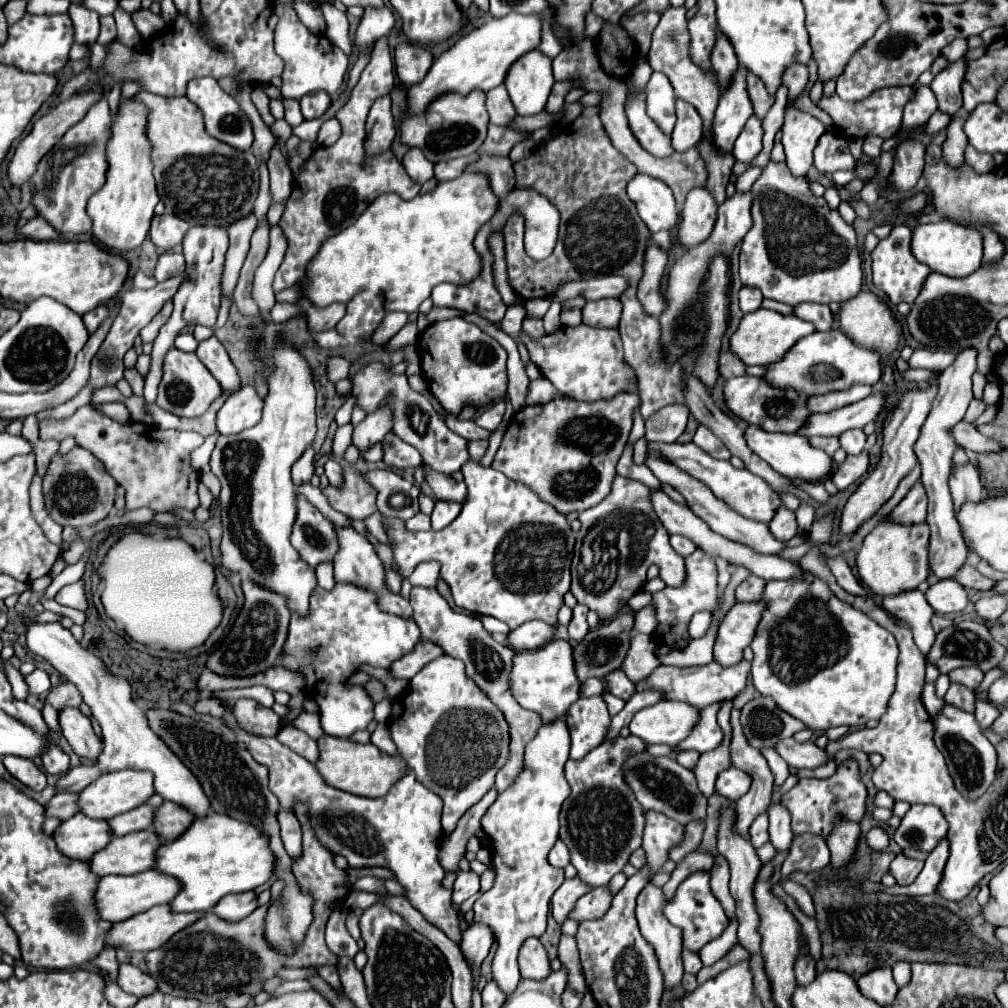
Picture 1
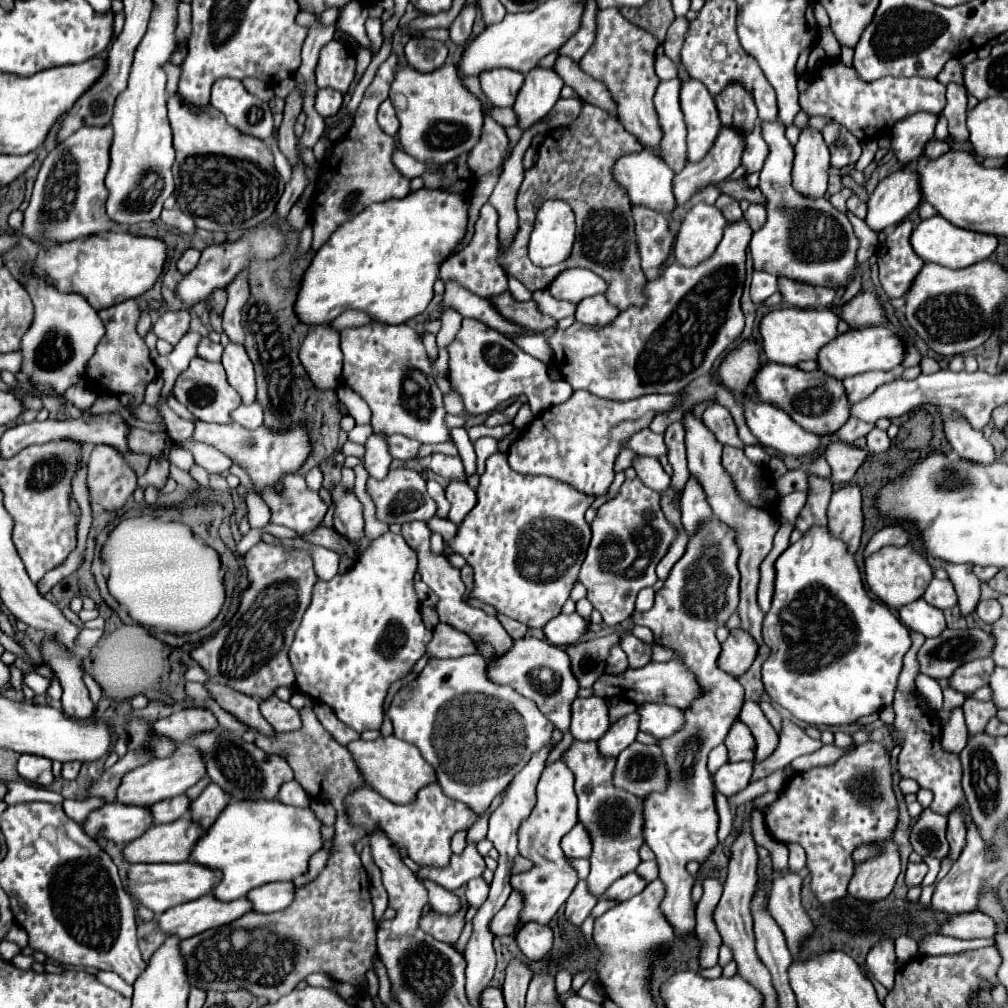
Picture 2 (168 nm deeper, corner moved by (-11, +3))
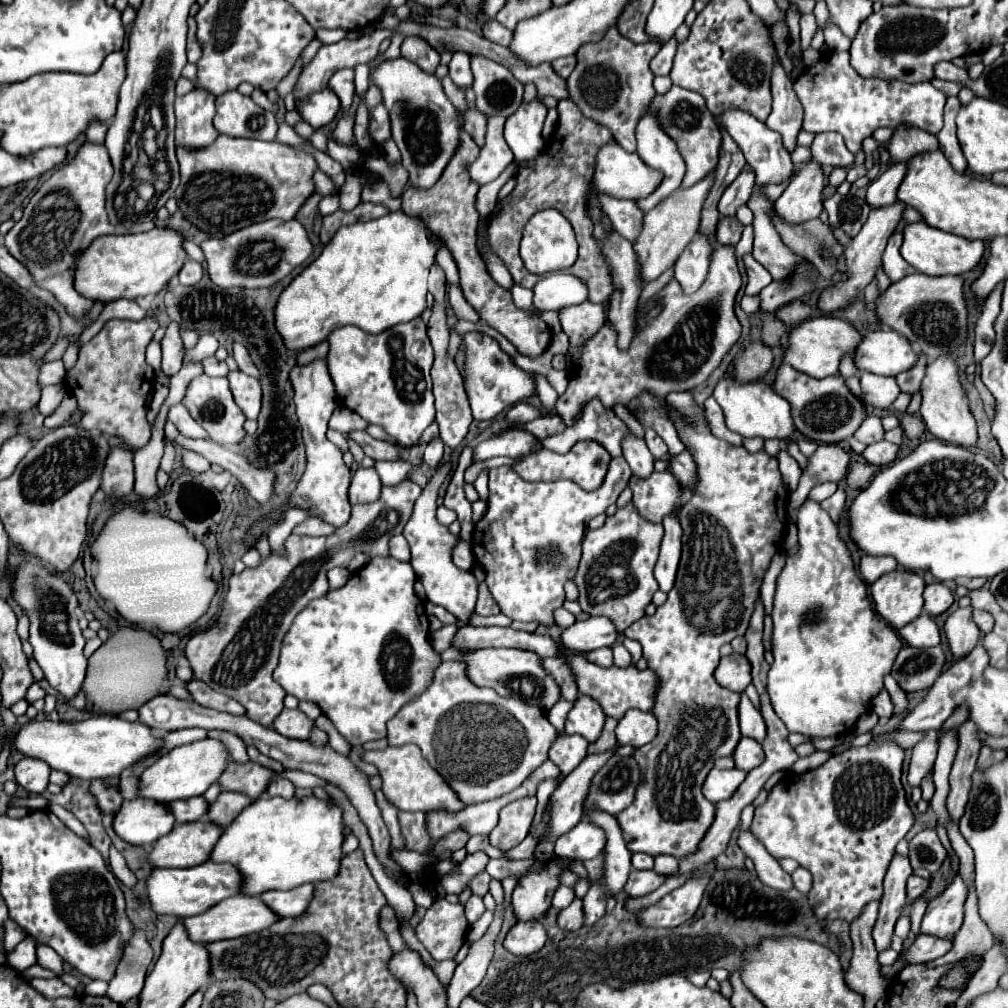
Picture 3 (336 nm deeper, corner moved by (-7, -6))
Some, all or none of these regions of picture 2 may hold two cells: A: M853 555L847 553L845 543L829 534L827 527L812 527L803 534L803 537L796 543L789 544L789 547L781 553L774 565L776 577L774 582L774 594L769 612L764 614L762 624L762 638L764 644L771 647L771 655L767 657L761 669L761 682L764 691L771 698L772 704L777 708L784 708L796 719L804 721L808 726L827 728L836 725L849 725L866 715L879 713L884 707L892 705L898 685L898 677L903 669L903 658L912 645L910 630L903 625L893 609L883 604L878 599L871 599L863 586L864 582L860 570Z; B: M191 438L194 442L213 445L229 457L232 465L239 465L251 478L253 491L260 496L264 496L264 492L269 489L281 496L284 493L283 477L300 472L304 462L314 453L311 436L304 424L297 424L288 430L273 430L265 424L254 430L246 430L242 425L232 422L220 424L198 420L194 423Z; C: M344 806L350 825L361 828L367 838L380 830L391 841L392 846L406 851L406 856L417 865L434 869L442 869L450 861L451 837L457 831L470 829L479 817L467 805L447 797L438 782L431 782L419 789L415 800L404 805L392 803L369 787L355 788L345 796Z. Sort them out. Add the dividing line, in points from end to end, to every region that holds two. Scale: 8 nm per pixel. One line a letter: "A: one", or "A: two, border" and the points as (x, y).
A: one
B: one
C: one

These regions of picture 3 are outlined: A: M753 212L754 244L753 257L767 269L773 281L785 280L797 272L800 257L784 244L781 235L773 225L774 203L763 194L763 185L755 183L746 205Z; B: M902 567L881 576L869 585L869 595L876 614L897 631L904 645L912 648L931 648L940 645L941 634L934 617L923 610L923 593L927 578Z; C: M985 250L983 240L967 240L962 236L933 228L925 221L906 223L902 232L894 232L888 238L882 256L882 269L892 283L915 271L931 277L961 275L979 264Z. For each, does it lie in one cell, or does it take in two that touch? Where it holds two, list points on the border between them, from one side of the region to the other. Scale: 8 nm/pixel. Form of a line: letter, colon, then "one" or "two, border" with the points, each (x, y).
A: one
B: two, border (923, 610), (910, 621), (897, 632)
C: two, border (902, 232), (903, 239), (899, 249), (900, 255), (915, 270)

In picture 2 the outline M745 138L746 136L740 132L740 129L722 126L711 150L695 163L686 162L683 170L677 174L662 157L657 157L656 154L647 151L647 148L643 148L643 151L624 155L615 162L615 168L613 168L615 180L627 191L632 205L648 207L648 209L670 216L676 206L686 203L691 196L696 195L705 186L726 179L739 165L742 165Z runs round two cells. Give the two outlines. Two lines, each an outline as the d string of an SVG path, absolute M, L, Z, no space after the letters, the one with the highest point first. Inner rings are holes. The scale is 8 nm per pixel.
M722 126L711 150L699 161L686 162L680 173L675 174L673 180L673 193L677 200L677 206L686 203L691 196L696 195L699 190L710 184L715 184L729 177L739 165L742 165L743 150L745 150L746 136L740 129Z
M643 148L643 151L637 154L624 155L619 158L615 162L613 173L617 183L627 191L632 205L648 207L648 209L653 209L653 211L667 216L670 216L670 213L676 208L677 200L673 193L675 173L668 162L647 151L647 148Z

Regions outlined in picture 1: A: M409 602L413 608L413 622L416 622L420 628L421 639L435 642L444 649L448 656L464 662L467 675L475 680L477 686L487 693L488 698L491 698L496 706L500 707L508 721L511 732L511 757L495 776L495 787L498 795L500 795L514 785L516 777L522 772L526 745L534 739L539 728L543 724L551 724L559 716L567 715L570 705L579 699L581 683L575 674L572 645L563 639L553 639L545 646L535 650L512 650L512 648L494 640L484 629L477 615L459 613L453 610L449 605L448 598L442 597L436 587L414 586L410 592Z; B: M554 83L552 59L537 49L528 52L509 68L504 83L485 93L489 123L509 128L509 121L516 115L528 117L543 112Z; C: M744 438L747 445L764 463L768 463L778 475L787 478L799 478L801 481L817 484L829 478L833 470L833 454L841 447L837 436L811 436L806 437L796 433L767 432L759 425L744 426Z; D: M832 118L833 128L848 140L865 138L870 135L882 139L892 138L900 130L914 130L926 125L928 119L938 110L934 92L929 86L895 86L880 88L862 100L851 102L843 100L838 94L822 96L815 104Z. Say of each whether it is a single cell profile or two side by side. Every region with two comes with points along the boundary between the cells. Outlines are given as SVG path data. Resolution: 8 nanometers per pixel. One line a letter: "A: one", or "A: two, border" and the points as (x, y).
A: two, border (516, 651), (511, 658), (508, 672), (508, 689), (517, 703), (534, 711), (543, 723)
B: two, border (503, 83), (509, 99), (516, 114)
C: two, border (809, 437), (812, 444), (823, 449), (832, 457)
D: two, border (913, 86), (914, 96), (902, 110), (899, 129)

